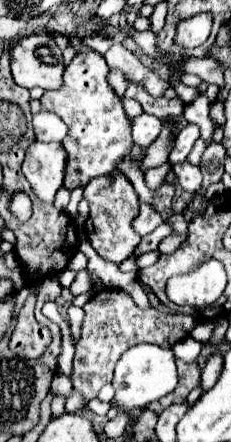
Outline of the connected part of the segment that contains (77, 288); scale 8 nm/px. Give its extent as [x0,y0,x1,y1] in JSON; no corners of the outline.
[69,271,91,295]

